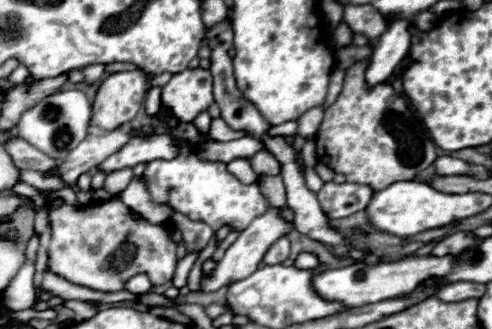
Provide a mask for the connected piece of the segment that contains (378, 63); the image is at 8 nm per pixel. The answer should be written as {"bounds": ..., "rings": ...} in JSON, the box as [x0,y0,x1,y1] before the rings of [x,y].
{"bounds":[366,19,412,85],"rings":[[[408,19],[394,21],[388,27],[388,31],[376,41],[376,49],[374,55],[370,57],[372,61],[366,71],[368,85],[378,85],[388,81],[394,69],[400,65],[400,61],[408,55],[410,45],[412,45],[410,21]]]}

